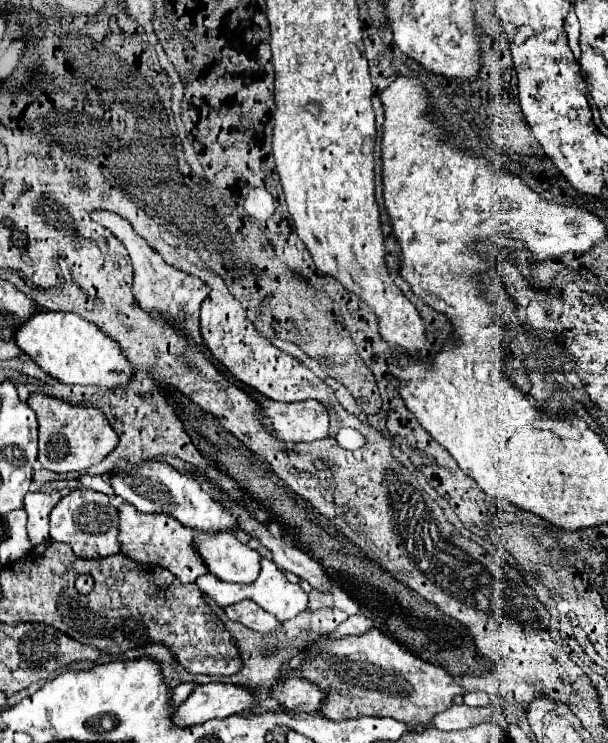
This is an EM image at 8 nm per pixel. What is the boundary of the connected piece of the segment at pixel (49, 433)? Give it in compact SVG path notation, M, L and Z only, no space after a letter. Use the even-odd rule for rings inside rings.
M31 393L29 407L37 413L39 421L39 463L55 473L85 471L103 461L119 443L117 433L109 425L105 413L91 403L73 405L65 399L49 397L45 393Z

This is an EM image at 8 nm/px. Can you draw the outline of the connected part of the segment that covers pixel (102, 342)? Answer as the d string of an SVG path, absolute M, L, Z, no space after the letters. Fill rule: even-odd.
M37 311L15 331L15 343L27 353L45 373L53 379L69 385L99 385L115 389L131 379L131 365L121 353L119 345L113 343L97 325L87 323L75 313L59 311Z

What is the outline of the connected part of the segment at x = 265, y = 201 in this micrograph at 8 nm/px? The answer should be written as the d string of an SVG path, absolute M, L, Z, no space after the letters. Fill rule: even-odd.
M251 191L245 197L247 215L257 221L267 221L275 213L275 201L269 191Z

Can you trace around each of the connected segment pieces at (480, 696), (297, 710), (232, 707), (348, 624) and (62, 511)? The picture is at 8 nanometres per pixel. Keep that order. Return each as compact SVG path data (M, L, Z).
M465 693L463 699L471 707L481 707L481 705L487 705L489 703L489 695L487 693Z
M291 673L285 679L285 683L275 683L271 687L271 697L277 699L279 705L283 705L289 713L295 715L319 713L321 703L325 699L325 695L317 685L301 679L295 673Z
M225 683L197 685L193 693L173 713L175 727L199 725L209 719L225 719L229 715L251 709L255 697L249 689Z
M353 615L353 617L349 617L345 623L341 623L331 635L335 635L335 637L361 635L361 633L365 633L365 631L369 631L369 629L373 629L371 619L367 619L365 615Z
M73 489L65 497L59 499L59 503L53 507L51 515L51 539L59 543L69 543L77 557L81 559L99 559L107 555L119 553L119 515L117 507L109 503L109 497L91 489Z

